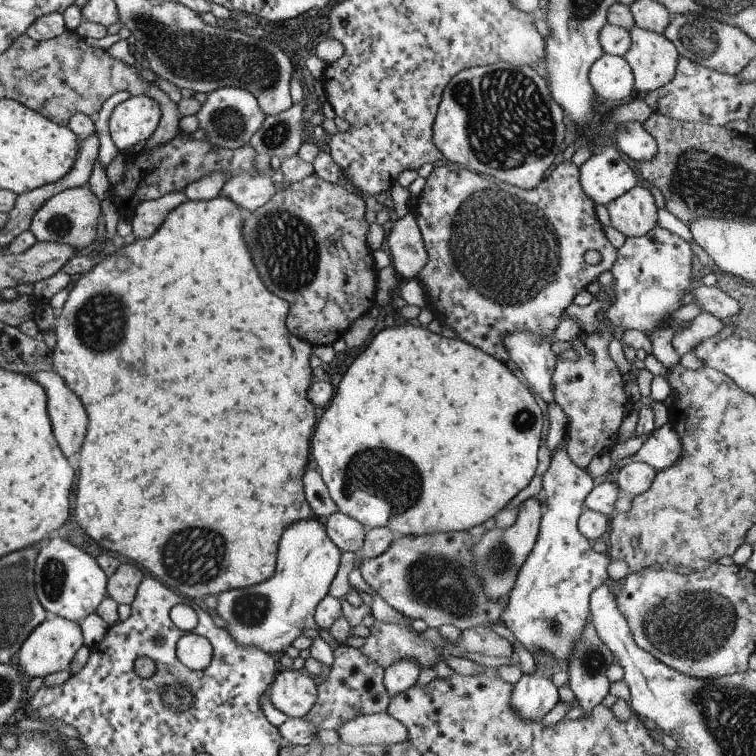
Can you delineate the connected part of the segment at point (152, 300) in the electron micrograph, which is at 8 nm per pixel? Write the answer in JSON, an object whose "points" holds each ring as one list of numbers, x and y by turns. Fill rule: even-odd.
{"points":[[215,197,209,201,189,201,176,206,166,217,165,220,159,225,159,228,146,239,128,239,127,243,115,252,107,255,103,260,100,260,93,268,90,268,86,273,83,273,81,278,77,280,76,284,68,292,68,297,65,299,63,306,59,312,56,313,53,326,56,336,55,346,52,348,52,370,55,371,61,380,65,383,65,386,72,390,83,404,85,408,85,414,89,418,87,422,87,432,85,432,85,440,81,443,81,448,74,461,74,467,79,470,79,478,77,478,77,488,75,488,75,522,77,526,94,540,96,544,105,548,107,552,117,552,129,560,133,560,135,564,138,564,147,570,152,577,155,577,168,589,179,595,183,595,185,598,194,601,201,601,203,598,209,596,217,596,219,593,231,590,242,589,248,586,256,585,268,579,275,570,276,565,276,550,278,547,278,540,284,528,292,522,297,522,306,519,312,512,310,506,307,504,306,498,303,494,303,486,301,486,301,478,303,478,303,472,305,472,305,464,307,464,307,454,309,454,309,443,312,436,312,432,315,422,315,410,314,406,307,400,305,396,305,390,309,388,310,382,310,368,309,368,309,356,311,355,311,345,303,339,293,336,285,326,285,319,288,311,288,304,283,302,281,298,273,296,271,292,265,290,265,286,261,284,261,280,257,278,257,272,255,272,255,266,249,258,247,248,245,248,245,241,241,236,242,220,244,219,244,213,242,209,235,206,228,198],[119,256,125,256,129,260,129,266,119,272,115,268,115,261],[119,390,173,390,173,394,181,394,181,396,119,396]]}

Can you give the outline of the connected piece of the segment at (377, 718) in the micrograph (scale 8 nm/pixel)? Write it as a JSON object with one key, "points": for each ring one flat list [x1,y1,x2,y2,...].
{"points":[[386,712,361,715,335,729,341,743,351,745,392,745,408,740,406,728]]}

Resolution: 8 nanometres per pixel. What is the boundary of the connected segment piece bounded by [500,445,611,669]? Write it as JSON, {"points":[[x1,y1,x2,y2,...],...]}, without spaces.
{"points":[[561,445,557,447,550,454,550,460,548,462,549,466,542,474,542,485,541,492,545,496,545,502,542,504,544,506,542,517,540,518,540,525,538,528,538,533,529,551,529,554,525,557,525,560,520,564,519,570,517,571,514,585,512,589,507,594,507,604,503,613,501,613,502,625,509,628,513,636,523,644,523,646,531,653,537,649,543,649,547,652,550,652,558,660,558,668,564,668,566,664,566,658,569,656,570,650,572,649,573,643,580,637,580,632,585,624,585,619,590,616,588,600,590,594,598,586,603,585,603,581,609,578,607,576,607,565,610,563,610,558,606,553,598,553,592,549,590,542,578,531,576,522,578,521,579,515,584,510,584,498,587,496,587,493,593,488,595,482,592,482,592,478,589,477,586,469,580,469,578,466,575,466,569,455,566,453,566,447]]}

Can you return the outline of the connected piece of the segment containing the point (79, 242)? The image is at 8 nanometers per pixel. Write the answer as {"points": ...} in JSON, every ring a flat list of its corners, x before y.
{"points":[[88,185,78,186,72,189,65,189,51,198,48,198,30,218,30,231,37,241,52,243,65,243,74,248,74,252,88,251,98,240,101,226,101,210,99,201,93,195]]}

